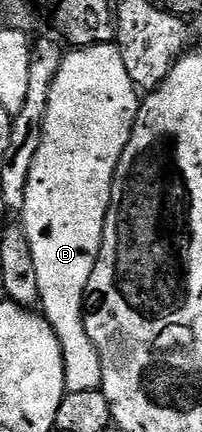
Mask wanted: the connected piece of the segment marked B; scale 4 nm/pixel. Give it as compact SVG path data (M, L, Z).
M116 43L73 48L62 55L55 82L51 86L51 98L47 102L39 150L35 154L35 162L31 162L31 174L27 178L27 198L19 213L19 224L24 228L25 237L31 246L35 278L39 278L40 311L55 330L63 350L66 392L98 390L101 386L101 359L91 338L87 338L85 333L85 291L103 242L113 175L133 133L138 107L139 89L131 82L127 66L123 66L123 58Z

